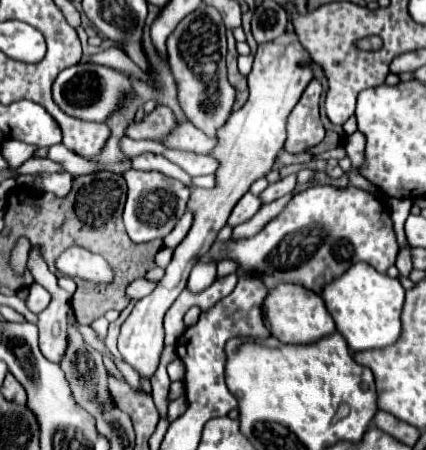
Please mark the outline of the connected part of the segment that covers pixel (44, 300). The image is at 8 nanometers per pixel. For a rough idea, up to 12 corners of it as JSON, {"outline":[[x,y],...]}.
{"outline":[[40,284],[30,286],[26,306],[40,314],[50,304],[50,292]]}

